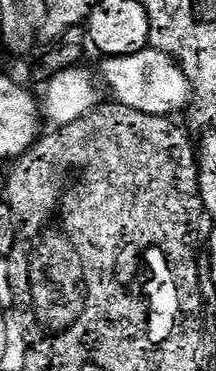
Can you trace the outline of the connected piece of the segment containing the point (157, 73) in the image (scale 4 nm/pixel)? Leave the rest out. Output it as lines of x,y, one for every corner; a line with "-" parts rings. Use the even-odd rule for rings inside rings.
145,49
133,55
114,55
99,60
103,86
112,90
111,98
130,109
138,109
151,115
176,117
192,101
192,86
186,73
166,53
155,49

